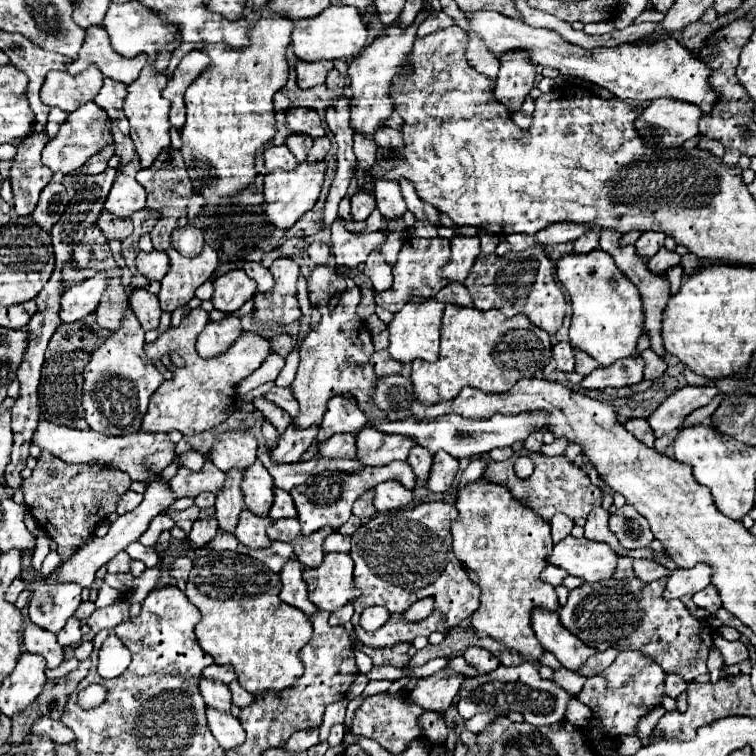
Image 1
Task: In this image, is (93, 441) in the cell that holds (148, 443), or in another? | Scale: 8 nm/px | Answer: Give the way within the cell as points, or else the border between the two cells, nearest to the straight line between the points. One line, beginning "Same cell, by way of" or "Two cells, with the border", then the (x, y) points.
Same cell, by way of (134, 439)

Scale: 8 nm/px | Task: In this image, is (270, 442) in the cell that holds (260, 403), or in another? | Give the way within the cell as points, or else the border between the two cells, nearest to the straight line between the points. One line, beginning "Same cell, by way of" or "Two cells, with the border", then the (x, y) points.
Two cells, with the border (261, 419), (265, 419), (269, 422), (272, 422), (273, 426), (275, 426), (277, 432), (280, 435)

